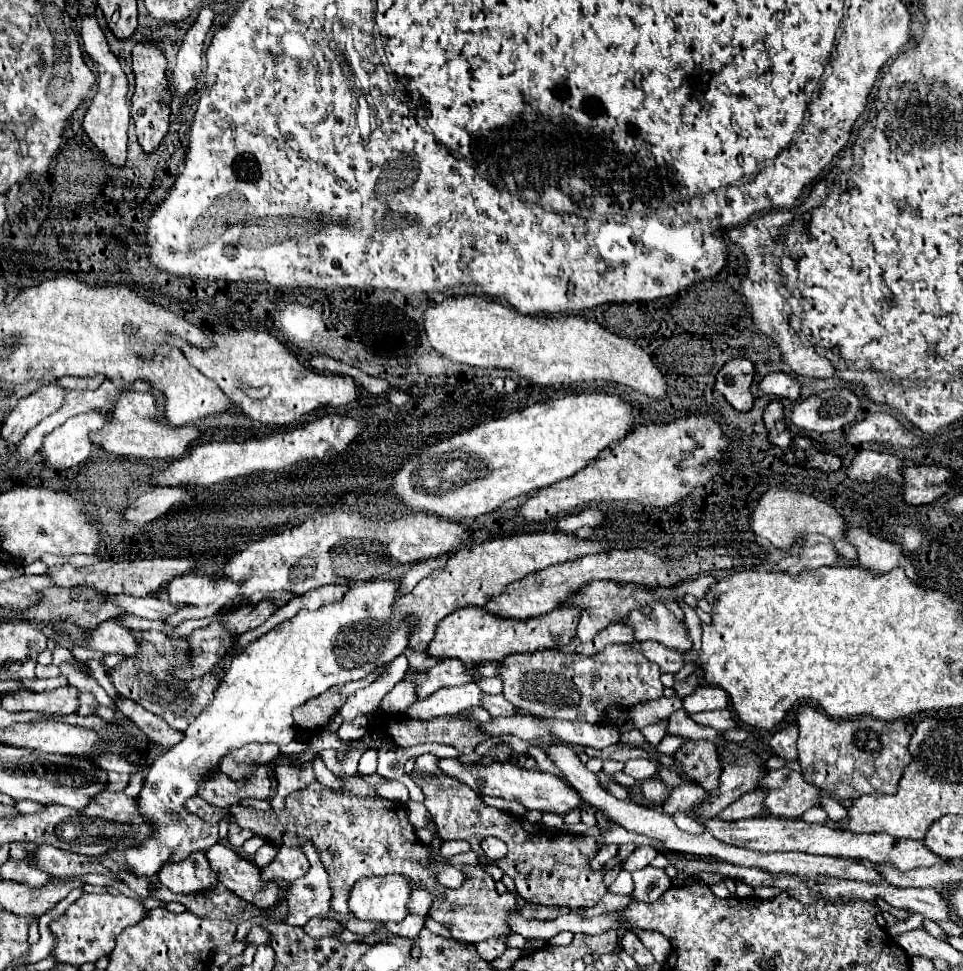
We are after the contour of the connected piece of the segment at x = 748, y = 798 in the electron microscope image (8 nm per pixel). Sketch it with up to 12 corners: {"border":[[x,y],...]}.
{"border":[[766,789],[742,795],[718,817],[724,821],[758,817]]}

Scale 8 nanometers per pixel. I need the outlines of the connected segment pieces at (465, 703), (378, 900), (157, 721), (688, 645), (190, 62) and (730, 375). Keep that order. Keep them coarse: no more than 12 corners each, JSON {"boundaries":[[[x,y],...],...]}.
{"boundaries":[[[476,683],[442,687],[406,709],[430,719],[482,707]],[[404,875],[364,877],[350,911],[366,921],[402,921],[412,895]],[[116,699],[148,739],[164,749],[182,741],[182,731],[146,711],[134,699]],[[662,601],[650,615],[632,611],[636,641],[658,641],[680,653],[692,649],[684,621]],[[204,5],[182,39],[174,69],[172,115],[202,73],[214,13]],[[730,359],[716,389],[734,409],[754,405],[756,369],[750,359]]]}

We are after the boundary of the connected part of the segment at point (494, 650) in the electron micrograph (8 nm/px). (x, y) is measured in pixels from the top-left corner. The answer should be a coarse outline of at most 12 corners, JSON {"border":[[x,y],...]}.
{"border":[[466,605],[442,619],[428,653],[466,665],[564,649],[578,613],[528,619]]}

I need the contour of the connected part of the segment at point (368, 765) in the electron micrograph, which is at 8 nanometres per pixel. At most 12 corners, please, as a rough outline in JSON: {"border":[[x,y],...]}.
{"border":[[376,751],[362,755],[358,773],[376,773]]}

